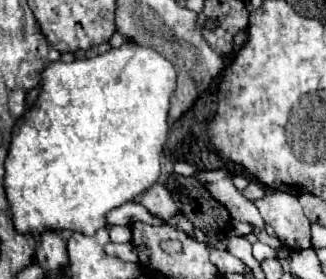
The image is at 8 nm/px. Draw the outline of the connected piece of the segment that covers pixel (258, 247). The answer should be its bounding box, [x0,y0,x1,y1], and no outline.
[253,242,291,262]

